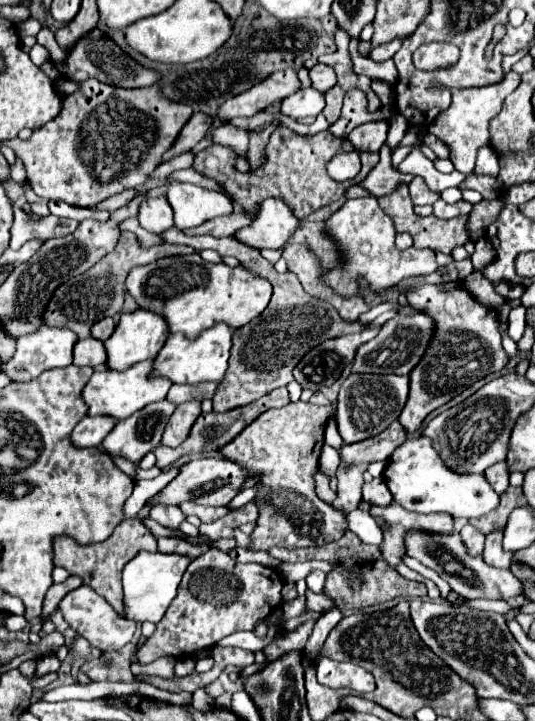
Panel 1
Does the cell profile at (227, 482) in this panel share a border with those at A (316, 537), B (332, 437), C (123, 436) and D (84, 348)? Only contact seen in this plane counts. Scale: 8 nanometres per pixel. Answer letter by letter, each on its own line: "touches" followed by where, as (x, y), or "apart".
A: touches (238, 462)
B: apart
C: apart
D: apart

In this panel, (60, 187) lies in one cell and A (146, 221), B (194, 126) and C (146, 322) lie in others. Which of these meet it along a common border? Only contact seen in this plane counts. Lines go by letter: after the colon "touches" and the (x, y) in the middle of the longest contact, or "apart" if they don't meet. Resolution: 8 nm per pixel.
A: apart
B: touches (175, 137)
C: apart

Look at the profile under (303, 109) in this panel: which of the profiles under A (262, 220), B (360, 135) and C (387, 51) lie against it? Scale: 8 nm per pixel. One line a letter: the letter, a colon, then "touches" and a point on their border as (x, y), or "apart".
A: apart
B: apart
C: apart

